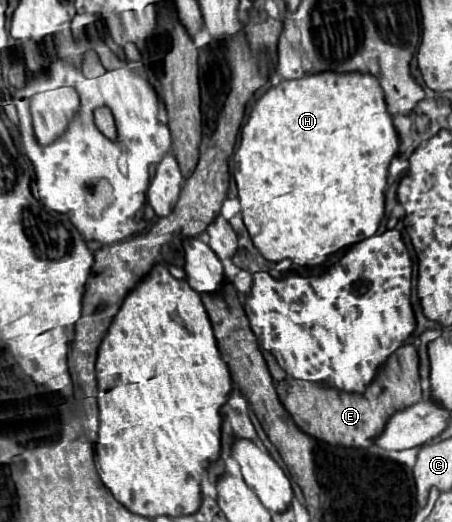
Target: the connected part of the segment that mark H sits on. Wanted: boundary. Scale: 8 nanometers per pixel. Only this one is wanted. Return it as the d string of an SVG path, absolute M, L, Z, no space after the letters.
M318 73L314 77L302 77L302 79L292 79L292 81L282 81L276 87L270 87L254 105L250 119L242 127L240 133L240 147L234 153L236 169L234 169L234 179L238 185L238 199L242 205L242 217L244 225L256 245L256 249L272 263L290 259L298 267L316 267L328 261L336 251L350 247L358 241L364 241L372 237L386 211L386 177L388 177L388 165L398 153L398 133L394 129L392 117L386 111L386 101L384 101L384 91L378 83L376 77L372 75L362 75L362 73L348 73L348 75L336 75L336 73Z

